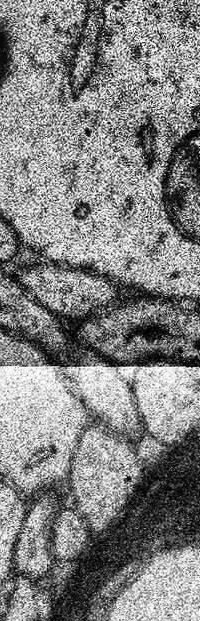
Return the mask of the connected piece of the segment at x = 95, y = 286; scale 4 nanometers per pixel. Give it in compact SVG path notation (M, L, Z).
M35 262L28 268L17 272L19 285L27 291L45 310L62 318L64 321L76 320L82 322L88 316L96 316L99 312L105 312L112 304L116 303L117 285L115 281L92 272L90 268L74 268L68 264L52 264L50 262Z

